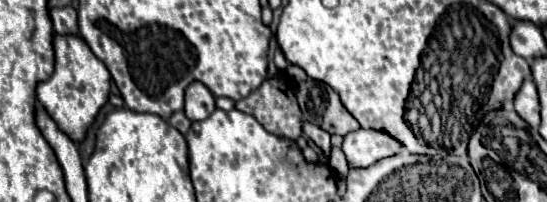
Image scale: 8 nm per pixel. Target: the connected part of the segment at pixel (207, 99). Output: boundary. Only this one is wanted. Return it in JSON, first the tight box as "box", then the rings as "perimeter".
{"box":[185,81,215,121],"perimeter":[[[193,81],[185,89],[185,115],[191,121],[207,119],[215,111],[215,97],[213,93],[199,81]]]}

